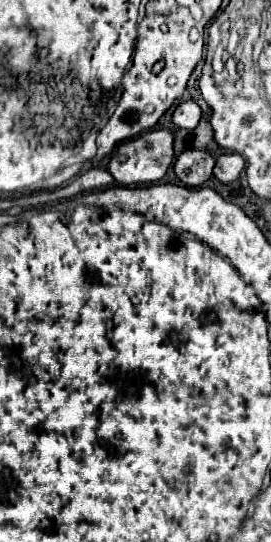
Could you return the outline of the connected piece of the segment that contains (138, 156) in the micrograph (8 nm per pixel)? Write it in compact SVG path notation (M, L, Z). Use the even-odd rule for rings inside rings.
M153 129L123 141L111 155L109 173L115 177L117 185L149 185L167 173L175 158L174 134L167 129Z

